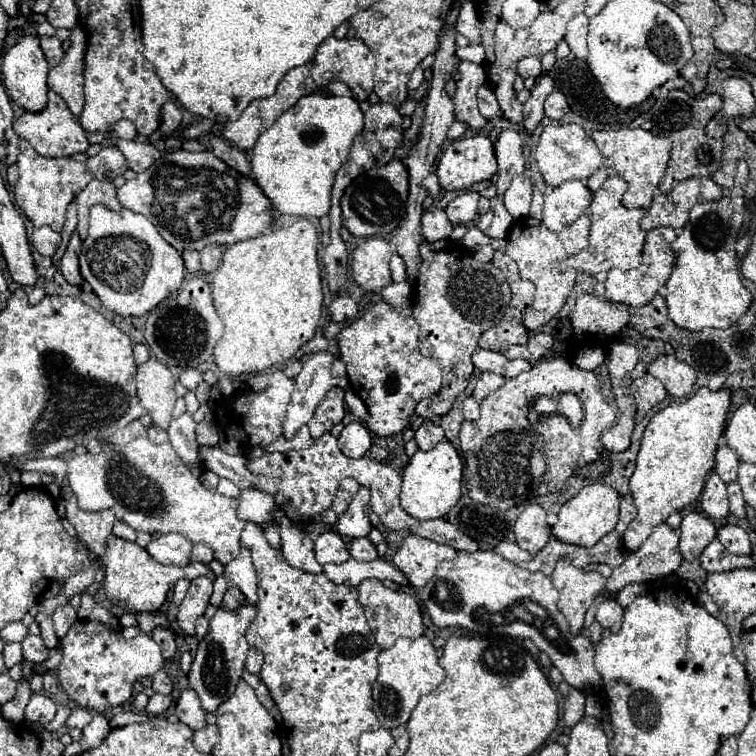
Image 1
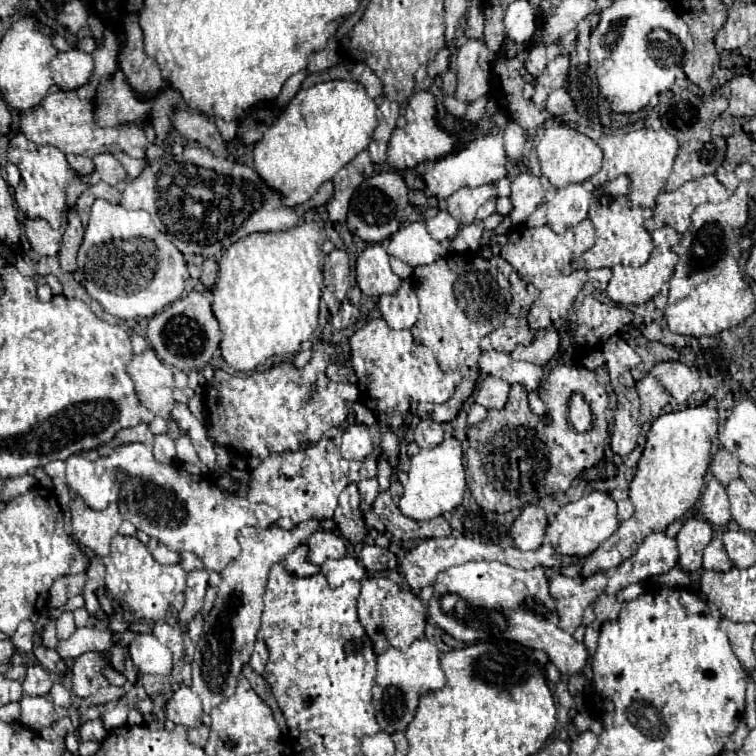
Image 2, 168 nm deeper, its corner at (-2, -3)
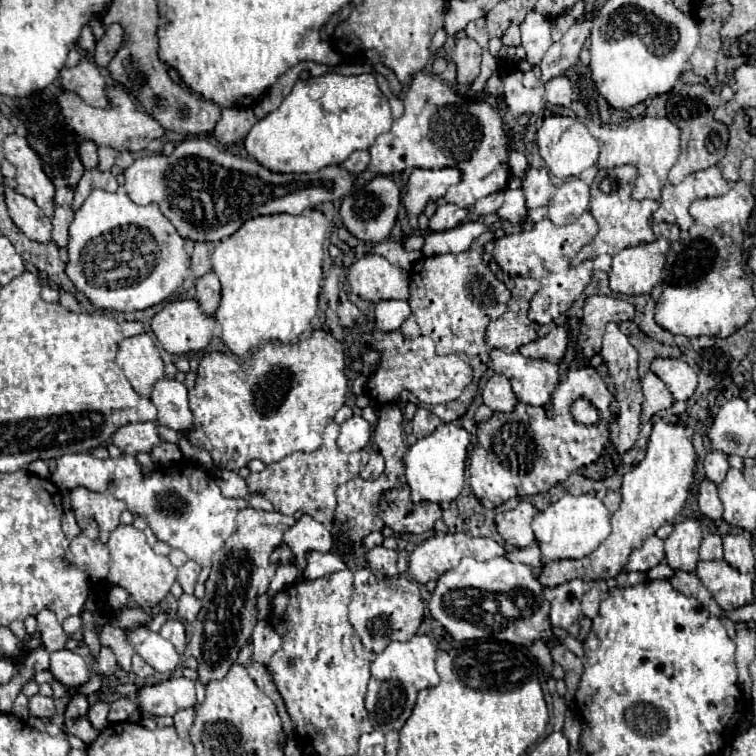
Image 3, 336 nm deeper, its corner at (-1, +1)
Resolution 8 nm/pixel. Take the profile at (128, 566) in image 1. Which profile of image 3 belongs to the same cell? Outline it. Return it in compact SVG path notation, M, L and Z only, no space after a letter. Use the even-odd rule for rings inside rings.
M118 526L108 540L110 550L110 574L108 582L114 586L124 588L136 606L142 610L152 610L164 596L170 592L172 584L178 578L178 568L172 566L172 562L166 556L154 554L154 550L148 546L144 532L136 530L134 526Z

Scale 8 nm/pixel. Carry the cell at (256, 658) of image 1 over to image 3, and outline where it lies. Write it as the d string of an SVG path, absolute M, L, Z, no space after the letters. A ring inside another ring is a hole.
M260 620L252 634L252 646L254 646L254 660L260 664L268 664L272 654L282 646L282 640L266 620Z

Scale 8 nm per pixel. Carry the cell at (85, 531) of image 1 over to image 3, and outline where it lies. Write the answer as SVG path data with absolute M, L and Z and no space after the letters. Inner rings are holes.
M74 488L70 492L70 498L78 526L84 530L88 522L94 520L100 528L100 540L108 542L108 536L118 526L118 518L126 504L122 500L116 500L110 490L98 494L86 488Z

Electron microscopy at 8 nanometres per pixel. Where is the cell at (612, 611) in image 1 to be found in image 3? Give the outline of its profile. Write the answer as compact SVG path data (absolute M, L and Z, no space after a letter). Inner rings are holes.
M598 580L598 582L594 582L594 588L588 594L584 594L584 598L582 598L582 614L586 618L596 618L598 616L598 606L600 606L600 600L604 596L608 596L606 592L608 592L606 582Z

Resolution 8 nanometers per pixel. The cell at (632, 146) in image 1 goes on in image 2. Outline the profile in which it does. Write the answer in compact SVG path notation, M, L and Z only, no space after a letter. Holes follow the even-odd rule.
M643 120L622 128L622 134L606 131L601 125L581 126L579 132L589 136L603 150L601 170L595 172L589 179L595 187L603 186L605 182L614 180L619 174L627 174L631 178L631 194L629 200L635 206L653 208L657 194L665 188L665 182L671 174L673 160L677 156L677 138L671 136L664 128L650 130L649 124ZM606 133L607 136L603 136Z

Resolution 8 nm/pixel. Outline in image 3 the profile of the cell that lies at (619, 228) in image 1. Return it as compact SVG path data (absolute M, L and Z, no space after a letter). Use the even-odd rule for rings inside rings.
M630 164L598 172L598 176L592 182L592 188L590 188L592 190L590 192L592 194L592 198L590 198L590 214L596 218L596 222L600 226L600 232L596 234L596 238L590 244L586 244L574 256L574 260L572 260L574 266L584 262L584 260L592 260L598 254L614 256L618 250L632 248L632 246L638 246L638 244L648 244L648 242L656 240L656 236L652 232L652 226L650 226L650 216L656 210L656 202L652 202L652 200L642 200L642 202L632 200L630 192L632 192L634 180L636 180L636 168L630 166Z

